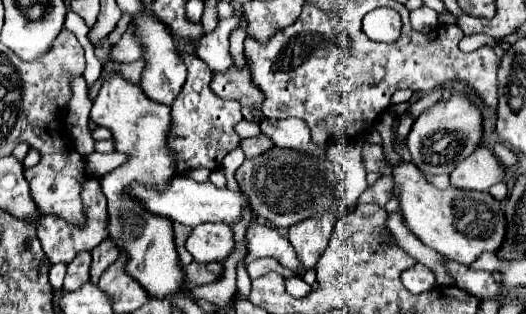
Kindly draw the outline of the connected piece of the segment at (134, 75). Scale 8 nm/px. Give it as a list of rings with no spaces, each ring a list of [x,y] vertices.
[[[135,60],[131,64],[121,64],[121,74],[125,74],[125,78],[129,78],[131,82],[139,82],[141,80],[141,72],[145,68],[145,60]]]

